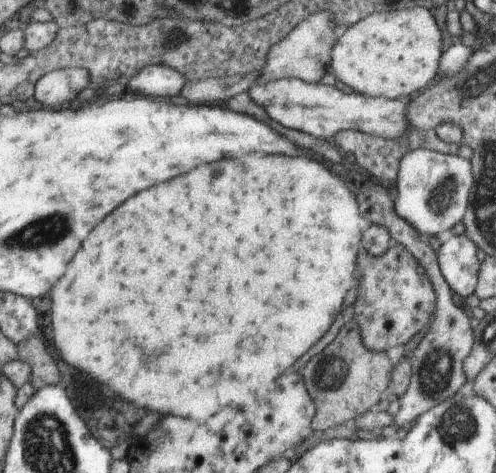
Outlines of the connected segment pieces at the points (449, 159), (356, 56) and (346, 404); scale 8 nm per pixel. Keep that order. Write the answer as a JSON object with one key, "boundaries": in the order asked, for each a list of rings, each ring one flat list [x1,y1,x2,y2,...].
{"boundaries":[[[419,146,418,149,406,152,399,162,396,180,396,199,393,207,396,214,411,224,425,237,436,236,444,238,450,235,450,229,462,221,468,208,474,177,471,171,471,162,458,155,447,155,438,151]],[[411,4,372,13,351,25,332,47,329,70,361,95,392,100,418,93,432,83,442,53,436,19,426,7]],[[354,319,347,322,328,348,310,359,301,374,317,407,317,414,311,420,312,432,336,430,336,426,349,425,360,414,376,408,394,379,388,360,387,351,374,353,363,345,360,327]]]}

